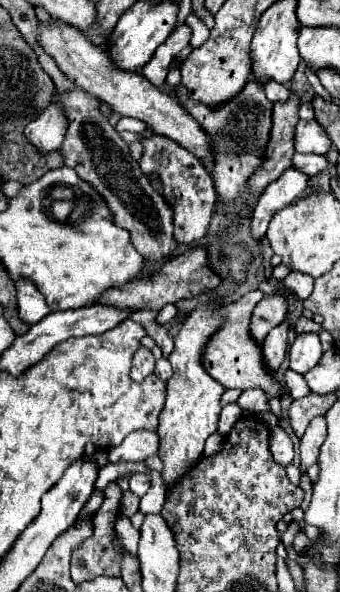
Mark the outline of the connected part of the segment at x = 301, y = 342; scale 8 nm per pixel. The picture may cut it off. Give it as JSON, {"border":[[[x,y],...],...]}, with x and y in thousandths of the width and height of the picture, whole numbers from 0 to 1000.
{"border":[[[932,561],[879,564],[850,584],[850,622],[879,632],[897,632],[903,625],[915,625],[915,618],[926,618],[926,611],[938,611],[944,598],[950,591]]]}

